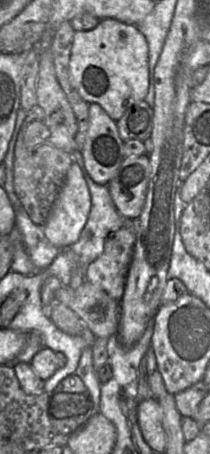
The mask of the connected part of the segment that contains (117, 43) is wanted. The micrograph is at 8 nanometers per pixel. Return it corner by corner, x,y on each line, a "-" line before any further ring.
113,18
101,19
98,25
91,30
75,31
70,63
69,63
69,73
70,73
71,84
77,90
81,98
88,103
99,104
105,110
105,112
110,116
110,118
112,118
114,121
117,121
122,117
124,112
131,105
139,101
145,100
145,97
147,96
149,88
149,58
148,58
147,40
145,36
140,31
138,31
136,25
134,24
126,24

